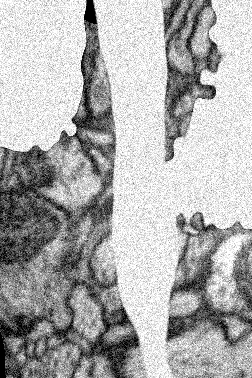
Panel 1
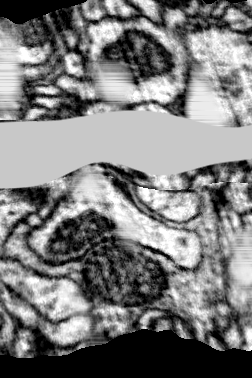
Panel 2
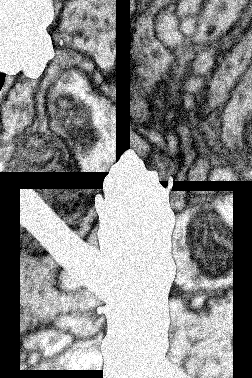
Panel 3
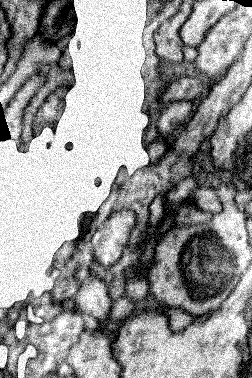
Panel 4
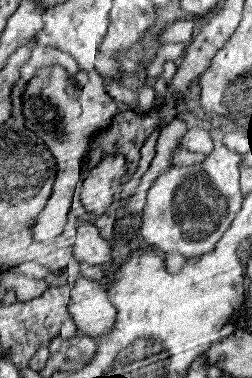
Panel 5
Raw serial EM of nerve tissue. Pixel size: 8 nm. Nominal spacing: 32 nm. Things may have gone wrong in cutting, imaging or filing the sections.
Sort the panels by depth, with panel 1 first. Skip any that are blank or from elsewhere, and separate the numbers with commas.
1, 4, 5, 3, 2

